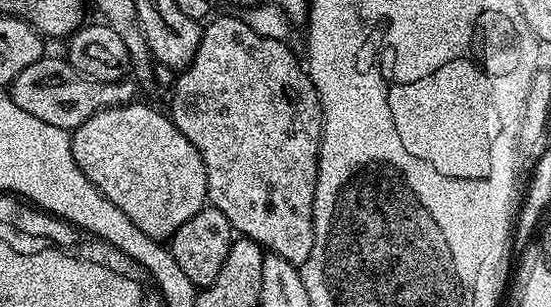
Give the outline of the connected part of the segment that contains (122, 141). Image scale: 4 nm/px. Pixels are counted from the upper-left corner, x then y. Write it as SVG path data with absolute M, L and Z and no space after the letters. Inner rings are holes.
M134 103L131 105L116 105L110 109L99 111L87 119L78 129L71 133L71 151L75 155L75 163L83 175L96 189L102 193L143 235L153 237L157 241L164 242L172 237L191 215L195 215L205 208L209 192L207 191L207 175L203 167L203 159L199 151L179 131L168 116L165 117L157 109L149 105Z

